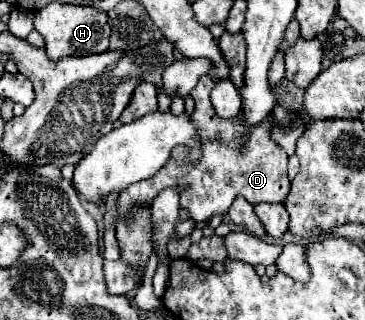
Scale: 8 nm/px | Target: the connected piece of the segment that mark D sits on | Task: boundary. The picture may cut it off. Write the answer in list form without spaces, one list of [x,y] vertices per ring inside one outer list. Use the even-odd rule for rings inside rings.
[[[201,76],[199,84],[191,92],[191,98],[195,100],[191,122],[201,142],[201,158],[197,162],[189,162],[187,152],[175,148],[171,160],[153,178],[149,178],[147,182],[137,182],[135,186],[129,186],[127,190],[123,190],[123,194],[119,194],[115,224],[129,218],[133,212],[147,208],[153,198],[165,188],[179,190],[181,208],[187,210],[197,224],[205,222],[213,214],[227,214],[237,196],[243,196],[251,204],[285,202],[291,184],[287,178],[287,154],[283,154],[283,150],[279,150],[279,146],[271,142],[267,134],[267,122],[263,122],[263,126],[259,126],[259,130],[251,134],[251,140],[247,140],[247,158],[239,158],[239,118],[223,120],[215,114],[209,100],[213,86],[215,82],[209,76]],[[185,186],[189,186],[189,190],[185,190]]]

